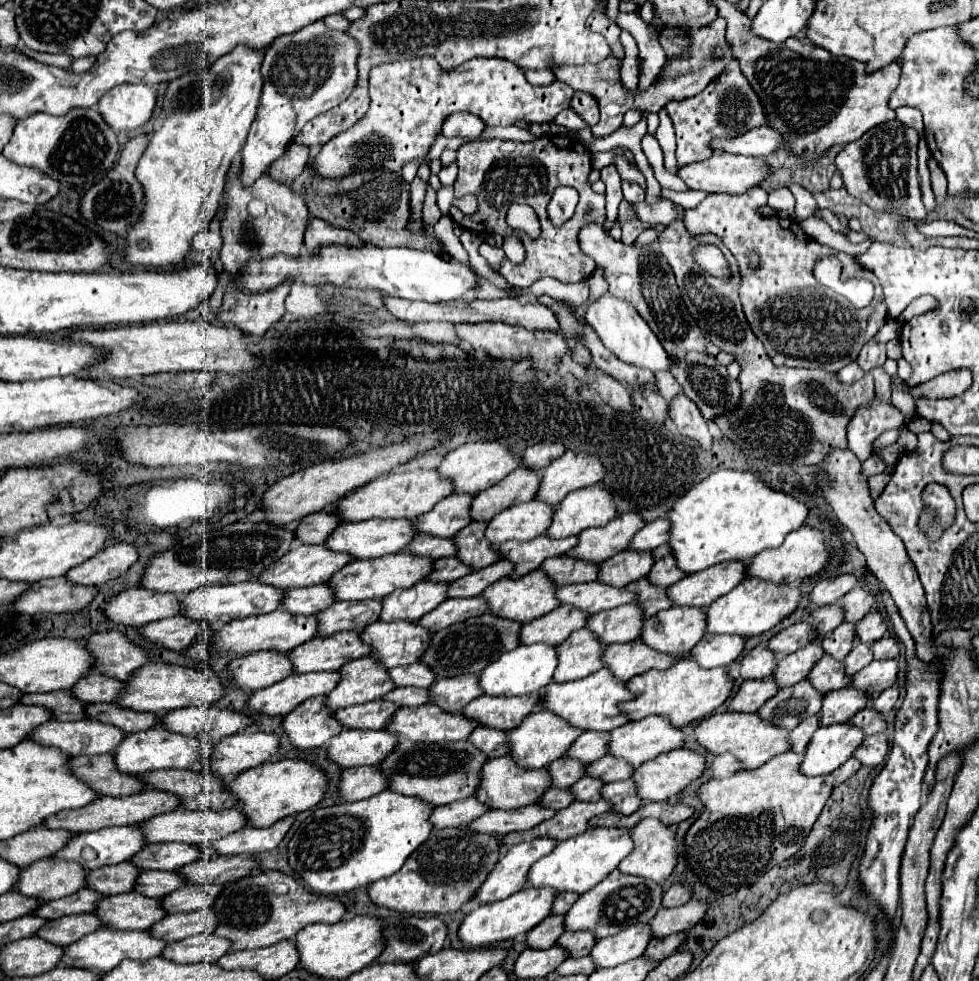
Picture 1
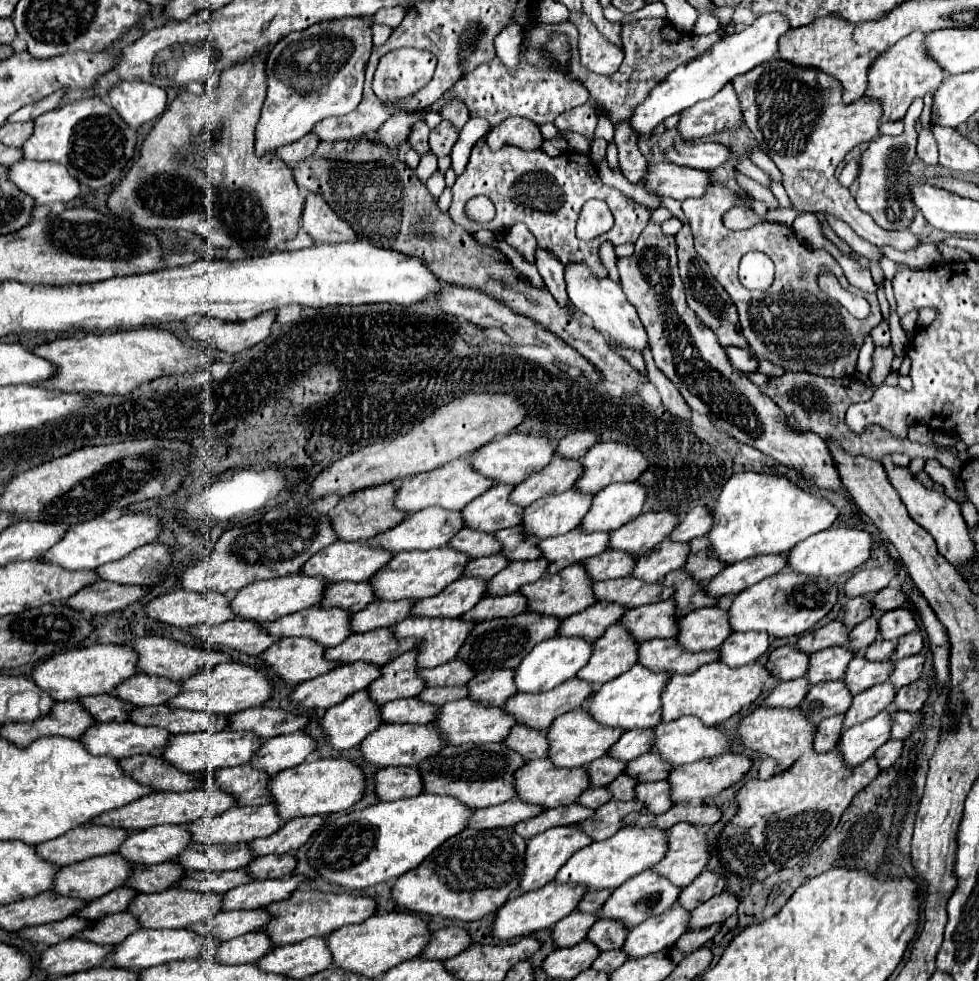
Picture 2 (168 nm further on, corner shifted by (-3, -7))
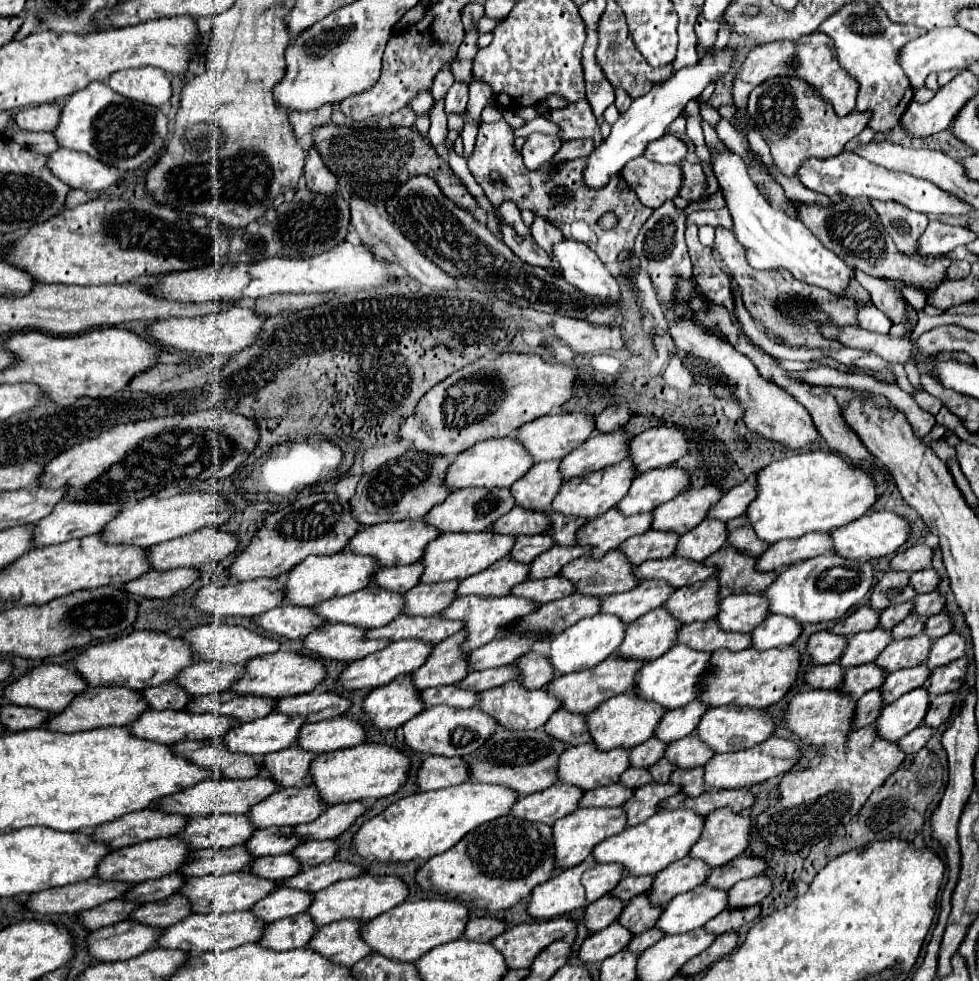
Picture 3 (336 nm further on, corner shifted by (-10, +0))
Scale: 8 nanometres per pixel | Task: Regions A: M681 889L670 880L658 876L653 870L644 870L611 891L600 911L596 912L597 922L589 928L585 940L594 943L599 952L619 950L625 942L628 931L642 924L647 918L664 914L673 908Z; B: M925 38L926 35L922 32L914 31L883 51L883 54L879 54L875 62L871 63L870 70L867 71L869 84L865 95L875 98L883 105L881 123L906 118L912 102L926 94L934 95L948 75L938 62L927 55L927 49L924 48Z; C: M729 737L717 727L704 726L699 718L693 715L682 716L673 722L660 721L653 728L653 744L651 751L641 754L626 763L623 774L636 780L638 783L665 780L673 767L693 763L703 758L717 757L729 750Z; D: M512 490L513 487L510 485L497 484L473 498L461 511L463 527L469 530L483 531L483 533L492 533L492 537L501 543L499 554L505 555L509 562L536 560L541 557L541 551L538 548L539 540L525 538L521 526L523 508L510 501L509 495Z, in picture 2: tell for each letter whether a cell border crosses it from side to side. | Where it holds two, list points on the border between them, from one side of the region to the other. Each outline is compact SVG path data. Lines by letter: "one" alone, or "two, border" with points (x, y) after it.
A: two, border (597, 920), (602, 918), (617, 920), (627, 931)
B: one
C: two, border (650, 751), (657, 753), (673, 766)
D: two, border (520, 525), (505, 527), (492, 533)

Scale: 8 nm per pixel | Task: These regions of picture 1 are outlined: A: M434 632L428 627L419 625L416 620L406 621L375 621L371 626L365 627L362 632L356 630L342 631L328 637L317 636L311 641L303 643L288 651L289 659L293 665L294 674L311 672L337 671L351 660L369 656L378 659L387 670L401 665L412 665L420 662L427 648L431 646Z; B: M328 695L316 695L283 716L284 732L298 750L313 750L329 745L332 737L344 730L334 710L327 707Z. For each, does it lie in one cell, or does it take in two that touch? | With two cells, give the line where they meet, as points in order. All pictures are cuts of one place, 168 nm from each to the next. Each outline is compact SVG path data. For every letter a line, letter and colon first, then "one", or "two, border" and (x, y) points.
A: two, border (362, 632), (361, 637), (373, 647), (372, 653)
B: one

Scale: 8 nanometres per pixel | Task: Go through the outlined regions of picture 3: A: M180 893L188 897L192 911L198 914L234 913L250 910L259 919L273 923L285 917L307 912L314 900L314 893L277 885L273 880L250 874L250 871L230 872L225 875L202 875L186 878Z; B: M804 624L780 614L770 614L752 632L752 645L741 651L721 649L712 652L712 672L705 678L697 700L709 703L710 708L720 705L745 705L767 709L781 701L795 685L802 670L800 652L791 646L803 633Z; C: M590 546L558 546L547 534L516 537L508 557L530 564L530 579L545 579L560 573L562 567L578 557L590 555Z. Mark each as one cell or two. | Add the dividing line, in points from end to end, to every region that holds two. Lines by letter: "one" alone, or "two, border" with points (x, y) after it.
A: two, border (277, 885), (263, 898), (250, 910)
B: two, border (790, 646), (771, 647), (762, 650), (751, 647)
C: two, border (555, 544), (541, 552), (530, 564)

